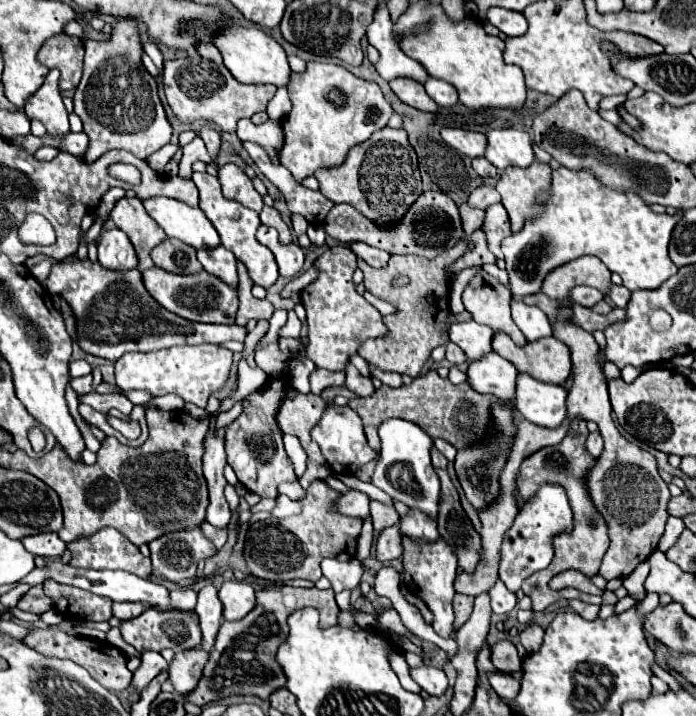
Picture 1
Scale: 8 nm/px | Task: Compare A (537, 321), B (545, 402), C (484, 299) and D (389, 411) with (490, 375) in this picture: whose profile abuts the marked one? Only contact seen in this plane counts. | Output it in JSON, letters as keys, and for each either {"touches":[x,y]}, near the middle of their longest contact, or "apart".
{"A":"apart","B":{"touches":[514,385]},"C":"apart","D":{"touches":[480,392]}}

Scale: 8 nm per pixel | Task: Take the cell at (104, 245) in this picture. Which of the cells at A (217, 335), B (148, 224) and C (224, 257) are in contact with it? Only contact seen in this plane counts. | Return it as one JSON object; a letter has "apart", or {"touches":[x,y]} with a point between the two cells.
{"A":{"touches":[115,269]},"B":{"touches":[131,243]},"C":"apart"}

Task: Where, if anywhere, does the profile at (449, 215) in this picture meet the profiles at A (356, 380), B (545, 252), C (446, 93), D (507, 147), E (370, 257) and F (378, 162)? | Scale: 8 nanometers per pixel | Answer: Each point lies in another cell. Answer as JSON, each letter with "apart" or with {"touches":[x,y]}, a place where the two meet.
{"A":"apart","B":"apart","C":"apart","D":"apart","E":{"touches":[370,245]},"F":{"touches":[373,222]}}

